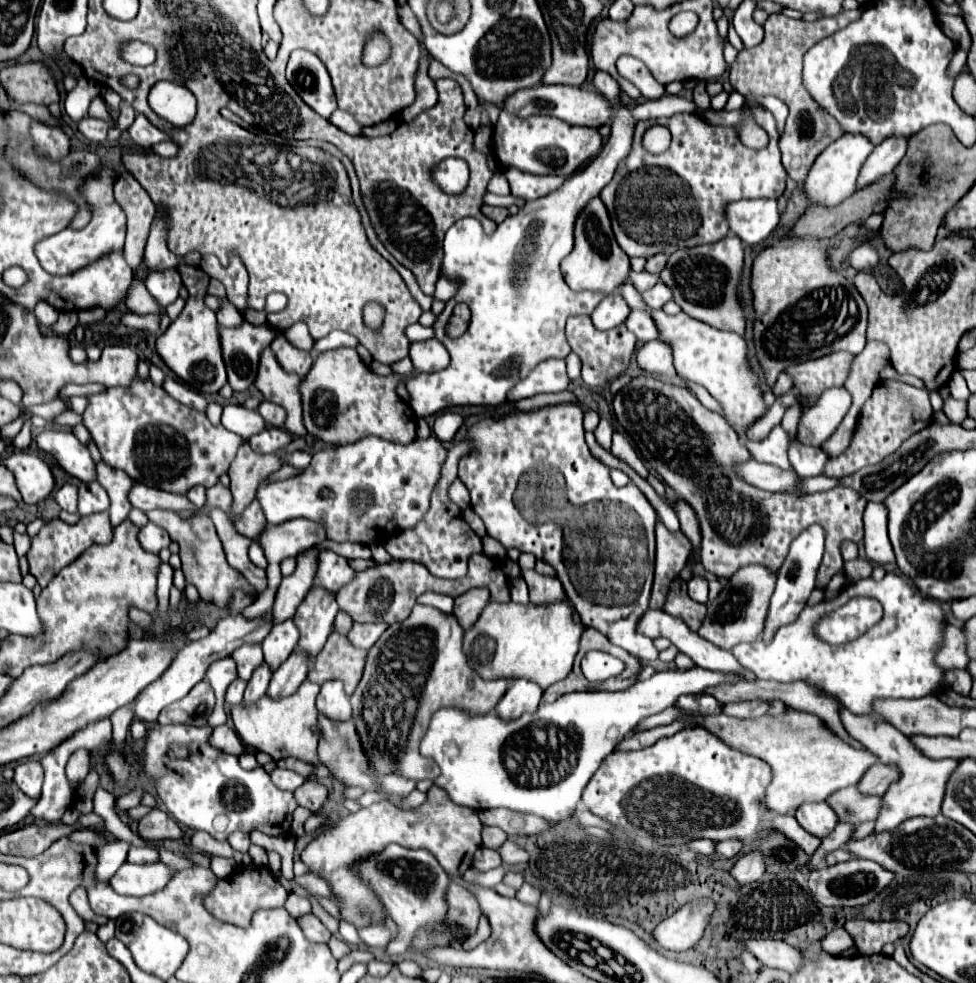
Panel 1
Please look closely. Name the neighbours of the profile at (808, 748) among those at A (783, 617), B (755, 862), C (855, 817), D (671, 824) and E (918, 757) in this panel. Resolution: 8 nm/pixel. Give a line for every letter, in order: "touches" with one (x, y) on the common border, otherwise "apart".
A: apart
B: apart
C: touches (841, 789)
D: touches (750, 755)
E: touches (873, 753)

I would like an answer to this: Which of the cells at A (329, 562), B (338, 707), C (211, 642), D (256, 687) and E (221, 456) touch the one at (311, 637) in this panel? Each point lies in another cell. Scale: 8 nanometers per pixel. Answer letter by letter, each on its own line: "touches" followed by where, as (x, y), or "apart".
A: touches (326, 588)
B: apart
C: apart
D: apart
E: apart

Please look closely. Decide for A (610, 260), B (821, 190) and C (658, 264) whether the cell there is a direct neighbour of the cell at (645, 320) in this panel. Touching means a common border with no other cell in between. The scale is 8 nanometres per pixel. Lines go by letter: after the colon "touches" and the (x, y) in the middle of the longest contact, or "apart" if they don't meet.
A: apart
B: apart
C: apart

